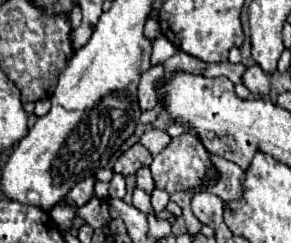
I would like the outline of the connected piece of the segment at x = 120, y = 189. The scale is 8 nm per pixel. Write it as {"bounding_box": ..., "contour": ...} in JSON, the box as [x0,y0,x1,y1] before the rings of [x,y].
{"bounding_box":[110,175,126,199],"contour":[[[114,175],[114,179],[110,181],[110,197],[118,197],[122,199],[126,195],[126,183],[122,175]]]}

